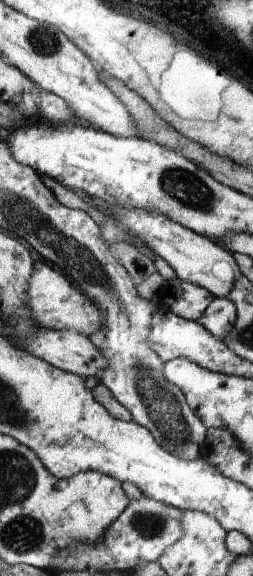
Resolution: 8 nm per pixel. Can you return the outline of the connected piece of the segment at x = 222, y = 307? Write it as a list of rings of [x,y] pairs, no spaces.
[[[214,297],[196,321],[222,341],[236,321],[236,306],[227,297]]]

